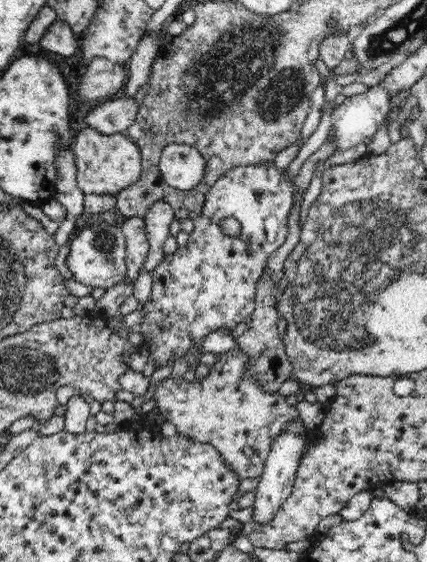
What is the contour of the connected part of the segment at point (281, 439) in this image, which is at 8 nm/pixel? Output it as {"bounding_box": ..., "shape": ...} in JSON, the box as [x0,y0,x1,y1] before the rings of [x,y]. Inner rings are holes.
{"bounding_box":[252,420,307,526],"shape":[[[299,420],[291,422],[286,430],[276,437],[271,444],[259,485],[255,489],[255,500],[253,502],[252,521],[264,526],[268,524],[280,510],[283,502],[290,496],[295,482],[295,471],[300,464],[299,455],[306,448],[305,439],[301,436],[307,427]]]}

